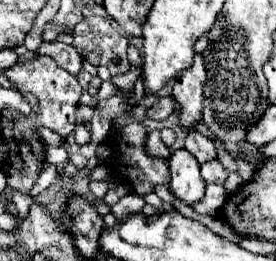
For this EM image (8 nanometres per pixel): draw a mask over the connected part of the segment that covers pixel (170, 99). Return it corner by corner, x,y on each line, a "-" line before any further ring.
163,96
163,98
157,98
153,106
149,106
147,116
153,120
167,120
175,112
175,108
177,108
175,96

